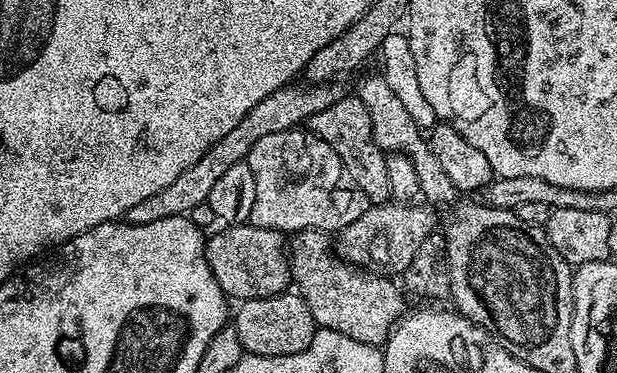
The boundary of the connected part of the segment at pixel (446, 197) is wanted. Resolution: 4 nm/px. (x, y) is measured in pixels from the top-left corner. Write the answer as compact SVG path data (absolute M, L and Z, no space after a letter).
M374 74L363 77L355 88L355 94L361 99L363 106L367 106L373 137L381 151L386 154L401 152L407 158L411 158L411 166L415 166L415 174L419 177L421 196L429 199L430 205L455 203L459 199L457 188L451 182L451 178L447 178L442 164L435 159L435 154L431 154L429 141L423 135L423 129L411 122L411 114L407 114L405 107L399 103L399 98L391 91L391 86L387 86L384 76Z

